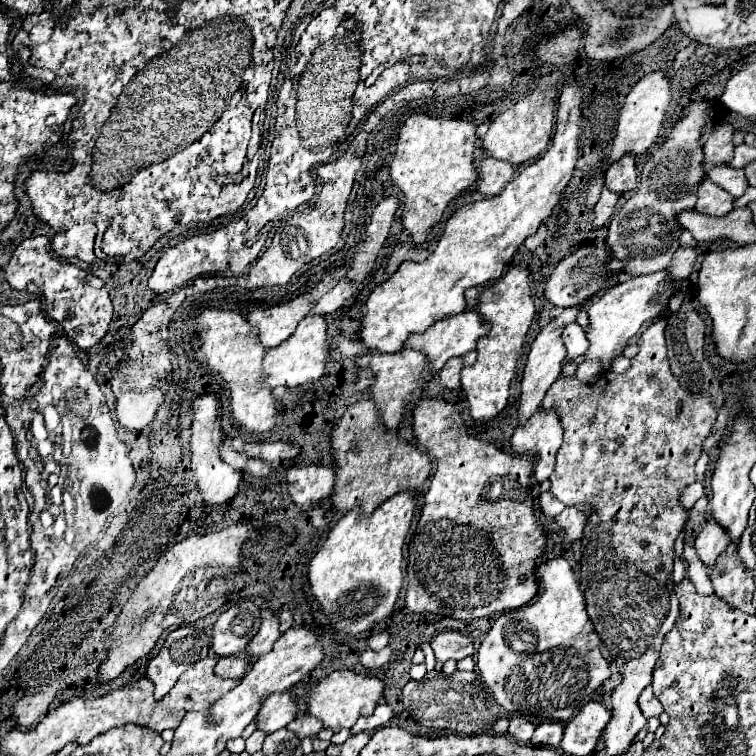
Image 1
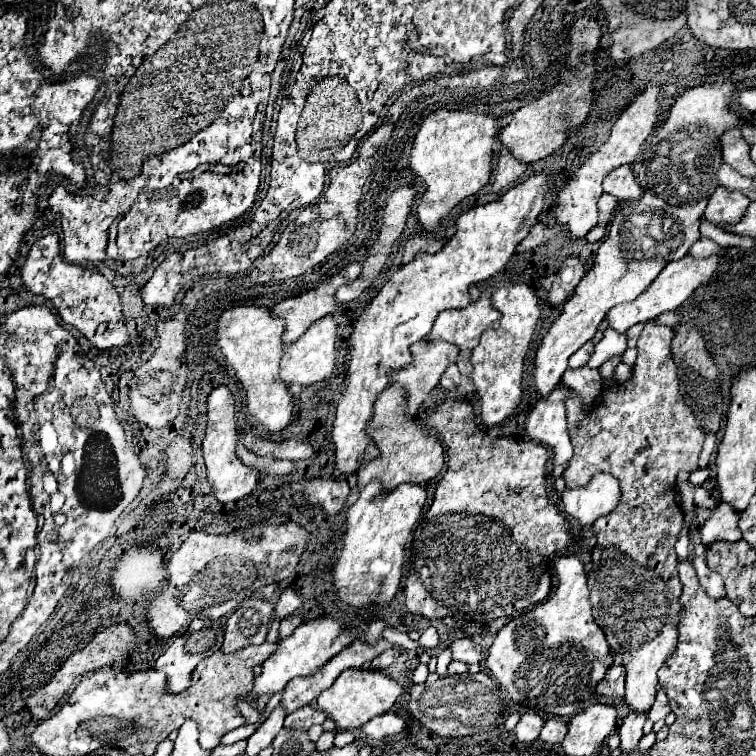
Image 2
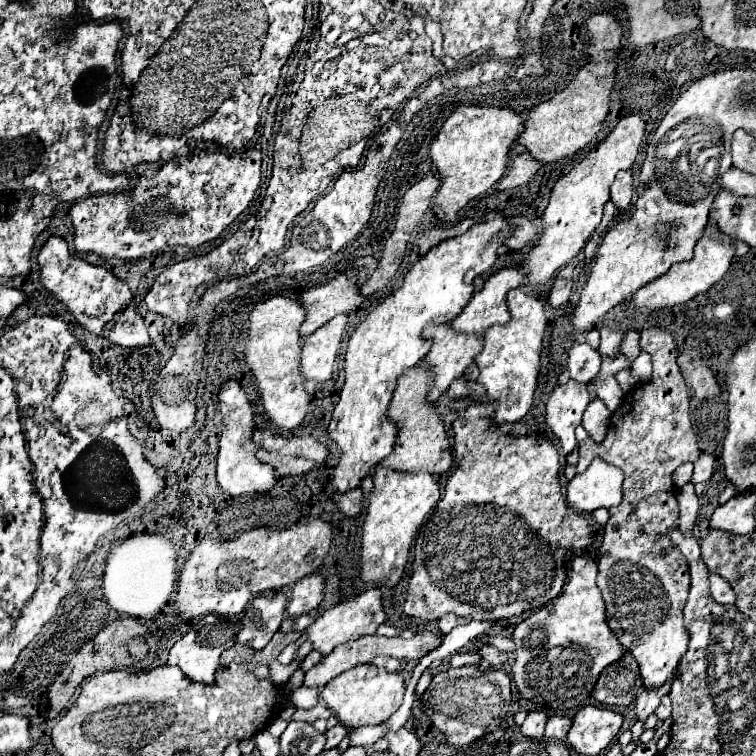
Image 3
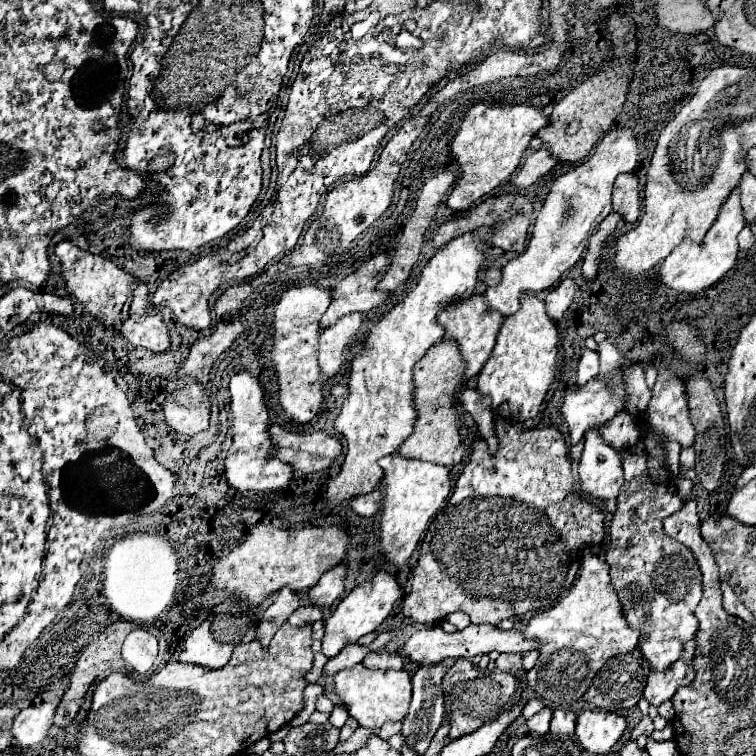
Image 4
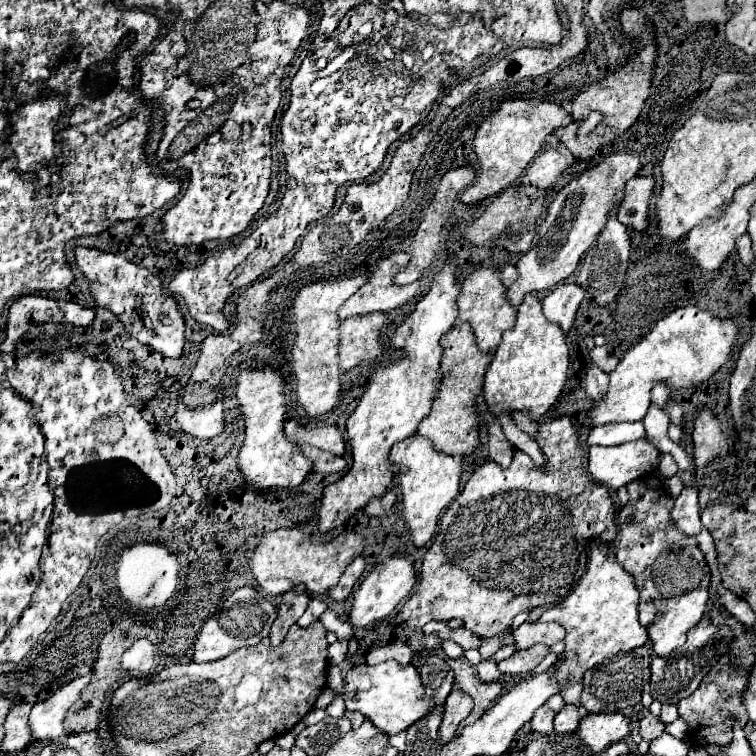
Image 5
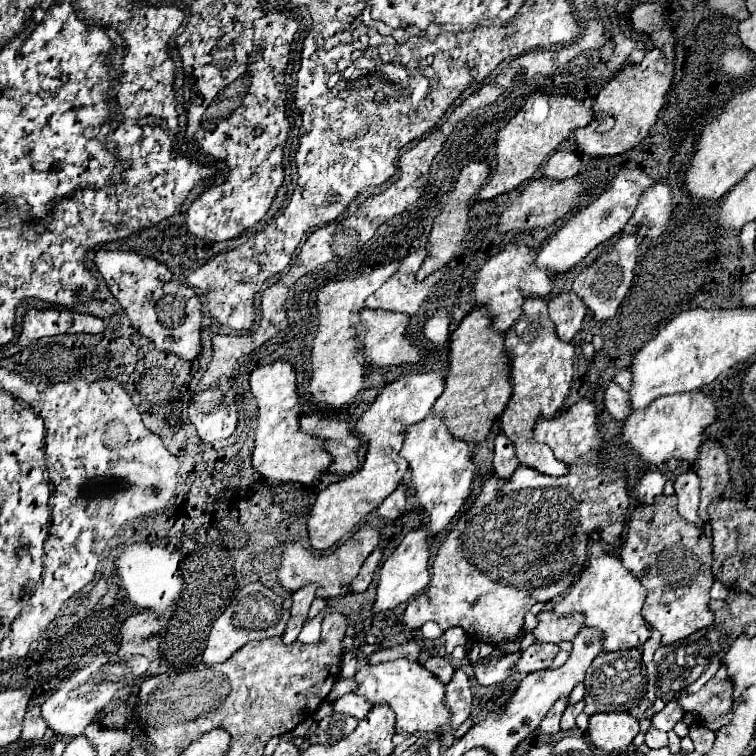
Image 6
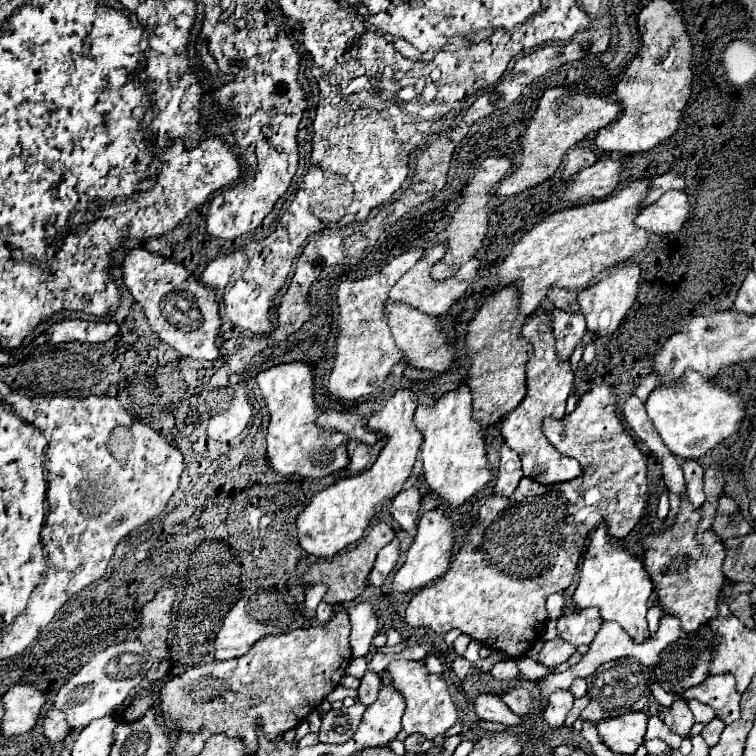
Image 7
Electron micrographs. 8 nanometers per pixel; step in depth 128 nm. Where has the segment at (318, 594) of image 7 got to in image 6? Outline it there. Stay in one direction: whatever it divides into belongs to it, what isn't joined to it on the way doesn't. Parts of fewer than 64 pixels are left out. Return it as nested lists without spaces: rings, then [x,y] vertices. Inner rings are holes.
[[[304,586],[296,592],[292,592],[292,608],[290,608],[290,620],[286,624],[286,630],[282,634],[284,644],[292,644],[296,640],[296,636],[302,630],[302,624],[306,620],[306,614],[310,610],[310,604],[314,600],[314,590],[316,586]]]

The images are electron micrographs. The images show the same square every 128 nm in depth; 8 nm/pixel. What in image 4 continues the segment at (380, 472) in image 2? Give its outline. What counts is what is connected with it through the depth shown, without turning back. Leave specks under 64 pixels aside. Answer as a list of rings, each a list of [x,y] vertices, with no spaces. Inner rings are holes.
[[[440,340],[438,344],[434,344],[422,356],[422,360],[414,366],[412,398],[414,398],[414,408],[418,416],[416,416],[414,432],[404,440],[404,444],[398,450],[400,454],[408,458],[448,466],[448,468],[456,466],[464,458],[466,452],[464,452],[462,438],[458,432],[458,418],[452,408],[454,394],[464,388],[460,382],[462,372],[464,372],[464,362],[460,358],[460,352],[454,346],[454,342],[448,342],[448,340]]]

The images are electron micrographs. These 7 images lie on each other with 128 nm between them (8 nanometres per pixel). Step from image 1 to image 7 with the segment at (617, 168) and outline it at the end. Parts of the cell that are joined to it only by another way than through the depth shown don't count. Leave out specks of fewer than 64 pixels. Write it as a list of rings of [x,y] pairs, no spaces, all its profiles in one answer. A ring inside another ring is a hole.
[[[682,190],[664,192],[654,204],[646,206],[634,220],[636,228],[642,228],[652,234],[670,234],[678,232],[686,222],[690,212],[688,198]]]

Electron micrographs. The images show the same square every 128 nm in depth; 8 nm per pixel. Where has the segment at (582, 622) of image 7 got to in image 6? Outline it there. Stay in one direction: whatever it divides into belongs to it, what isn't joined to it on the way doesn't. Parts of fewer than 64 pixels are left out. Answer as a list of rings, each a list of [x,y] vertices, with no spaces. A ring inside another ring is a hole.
[[[544,612],[544,616],[538,618],[538,626],[532,630],[538,642],[562,642],[562,640],[572,640],[580,626],[582,626],[584,616],[558,616],[554,612]]]

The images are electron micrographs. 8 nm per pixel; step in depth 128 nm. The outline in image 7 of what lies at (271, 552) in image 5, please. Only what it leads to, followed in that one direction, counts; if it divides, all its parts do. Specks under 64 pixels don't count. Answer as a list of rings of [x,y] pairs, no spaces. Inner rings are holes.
[[[376,524],[372,528],[372,532],[366,534],[366,538],[362,538],[358,544],[354,544],[350,550],[338,552],[334,556],[334,560],[324,560],[324,562],[314,562],[304,576],[300,576],[302,584],[310,586],[310,584],[328,584],[328,592],[324,596],[324,602],[328,604],[340,604],[340,602],[348,602],[354,600],[356,596],[360,596],[364,592],[364,588],[368,586],[368,582],[364,578],[368,578],[372,564],[376,560],[376,554],[394,538],[394,528],[388,524]]]

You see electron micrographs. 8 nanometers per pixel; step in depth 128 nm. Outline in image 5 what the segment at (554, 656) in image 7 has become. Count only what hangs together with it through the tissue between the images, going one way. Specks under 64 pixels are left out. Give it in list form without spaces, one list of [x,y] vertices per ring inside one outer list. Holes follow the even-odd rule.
[[[542,644],[532,646],[528,650],[518,650],[518,652],[514,652],[514,656],[498,662],[498,670],[502,674],[512,674],[512,676],[516,676],[516,674],[528,674],[532,668],[538,666],[538,662],[546,654],[548,654],[548,646],[542,646]]]

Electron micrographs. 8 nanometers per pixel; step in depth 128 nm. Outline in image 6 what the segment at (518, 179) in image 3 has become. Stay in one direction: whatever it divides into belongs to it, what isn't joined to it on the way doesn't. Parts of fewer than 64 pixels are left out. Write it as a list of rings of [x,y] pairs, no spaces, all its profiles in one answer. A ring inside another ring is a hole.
[[[556,150],[542,166],[542,174],[552,180],[568,180],[580,172],[580,166],[582,166],[582,160],[576,152]]]

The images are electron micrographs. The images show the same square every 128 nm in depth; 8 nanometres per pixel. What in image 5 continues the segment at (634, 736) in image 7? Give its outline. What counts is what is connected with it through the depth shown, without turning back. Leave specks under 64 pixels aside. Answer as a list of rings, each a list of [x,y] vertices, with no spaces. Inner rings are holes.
[[[618,712],[586,714],[578,726],[578,736],[594,752],[602,752],[610,744],[624,740],[628,732],[630,732],[630,720]]]

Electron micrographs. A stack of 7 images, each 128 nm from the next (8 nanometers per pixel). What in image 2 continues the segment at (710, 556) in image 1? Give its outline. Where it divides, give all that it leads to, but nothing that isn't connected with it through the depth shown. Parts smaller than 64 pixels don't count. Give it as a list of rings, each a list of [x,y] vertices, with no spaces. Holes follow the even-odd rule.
[[[720,504],[712,516],[706,520],[706,524],[700,528],[700,540],[704,546],[710,546],[712,542],[736,542],[742,538],[738,530],[738,512],[730,508],[728,504]]]

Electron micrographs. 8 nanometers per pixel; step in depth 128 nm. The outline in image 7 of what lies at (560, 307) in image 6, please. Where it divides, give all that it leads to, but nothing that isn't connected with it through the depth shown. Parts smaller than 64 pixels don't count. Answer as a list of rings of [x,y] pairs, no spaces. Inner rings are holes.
[[[554,308],[552,316],[554,316],[552,328],[554,328],[554,338],[556,338],[556,352],[562,360],[568,360],[574,346],[586,334],[584,314],[582,312],[564,312],[564,310]]]

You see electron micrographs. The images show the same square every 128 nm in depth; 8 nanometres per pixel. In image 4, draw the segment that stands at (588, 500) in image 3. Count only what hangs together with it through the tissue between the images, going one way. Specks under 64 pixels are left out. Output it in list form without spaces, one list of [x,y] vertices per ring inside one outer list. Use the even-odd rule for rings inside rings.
[[[592,426],[584,434],[584,452],[578,464],[578,486],[588,498],[612,500],[624,484],[620,456],[600,438],[602,426]]]

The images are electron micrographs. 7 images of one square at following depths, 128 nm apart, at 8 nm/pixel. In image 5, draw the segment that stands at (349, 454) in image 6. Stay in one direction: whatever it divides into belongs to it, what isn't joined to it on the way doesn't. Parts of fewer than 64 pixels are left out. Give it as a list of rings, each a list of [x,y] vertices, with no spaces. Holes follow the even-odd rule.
[[[300,446],[300,450],[304,452],[304,456],[308,456],[308,460],[312,460],[314,472],[332,474],[332,472],[342,472],[346,468],[346,460],[342,456],[334,456],[314,446]]]

